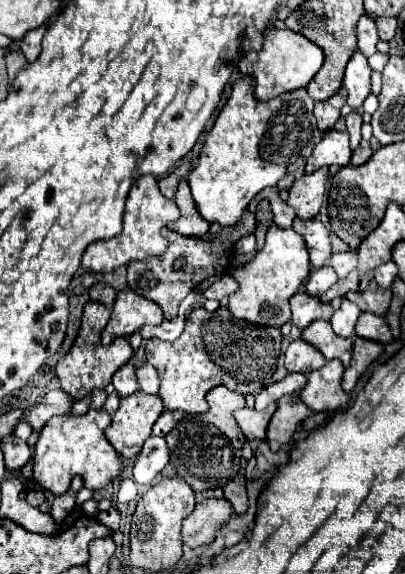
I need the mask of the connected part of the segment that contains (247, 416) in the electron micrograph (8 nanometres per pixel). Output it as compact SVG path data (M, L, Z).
M270 403L264 411L244 407L234 411L234 419L248 441L260 441L260 439L266 439L266 425L274 411L276 411L276 403Z

